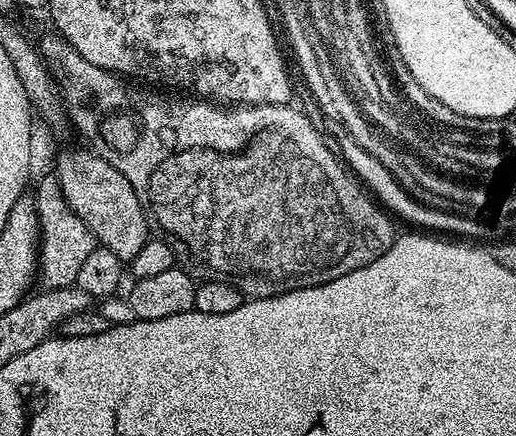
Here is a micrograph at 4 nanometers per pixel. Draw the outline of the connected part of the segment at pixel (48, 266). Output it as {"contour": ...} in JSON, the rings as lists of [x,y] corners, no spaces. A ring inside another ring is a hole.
{"contour":[[[49,173],[38,181],[35,198],[37,200],[37,216],[41,226],[41,242],[37,252],[40,286],[45,289],[74,286],[83,261],[87,261],[88,255],[95,246],[91,229],[87,229],[87,225],[83,225],[83,221],[74,213],[71,205],[67,205],[56,174]]]}

